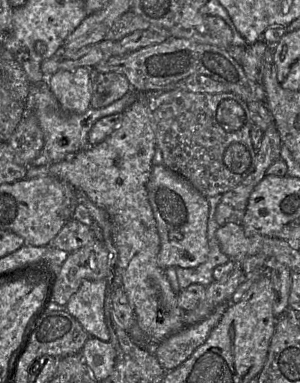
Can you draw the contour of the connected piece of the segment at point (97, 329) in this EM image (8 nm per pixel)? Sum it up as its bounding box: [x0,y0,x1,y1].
[65,279,110,342]

